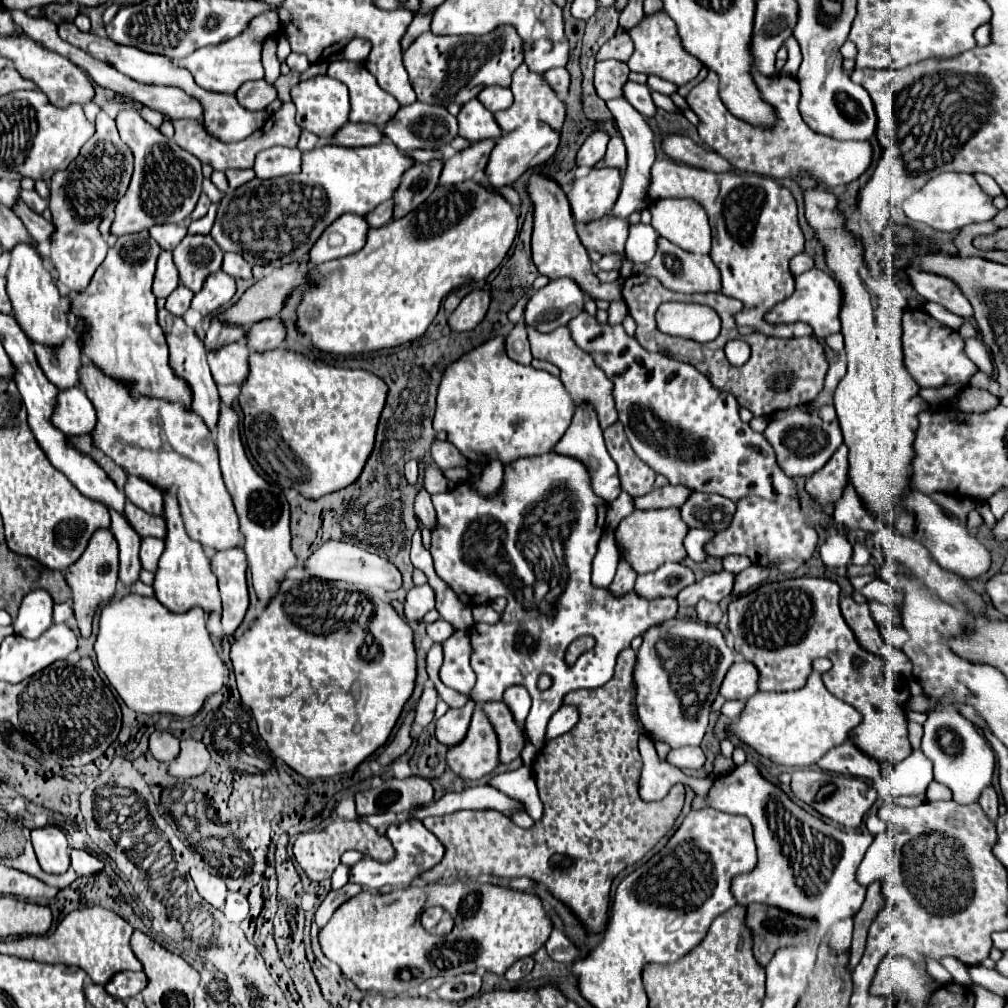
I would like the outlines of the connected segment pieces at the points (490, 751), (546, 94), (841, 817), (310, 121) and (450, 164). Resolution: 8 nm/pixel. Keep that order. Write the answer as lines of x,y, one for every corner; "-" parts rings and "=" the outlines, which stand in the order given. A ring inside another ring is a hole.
481,707
473,711
463,743
449,747
447,765
463,781
477,781
499,765
497,735
=
519,65
517,71
513,73
511,91
513,91
513,97
515,97
513,105
505,111
495,113
495,121
503,129
503,133
509,133
509,131
517,129
519,123
523,123
525,119
545,119
545,123
551,125
551,129
561,131
563,121
565,121
565,105
563,105
563,101
559,101
555,91
543,81
541,75
535,75
535,73
527,71
527,65
=
795,771
791,775
791,791
799,801
811,805
819,815
831,819
845,829
857,829
865,813
877,799
877,793
863,779
845,777
831,771
=
315,75
311,79
299,81
293,89
291,89
291,99
297,107
297,125
301,129
307,129
315,135
319,135
321,143
325,143
343,123
347,123
347,115
349,115
349,95
347,95
347,87
343,83
339,83
337,79
331,79
329,75
=
485,139
485,143
469,145
467,151
461,151
445,161
439,185
455,185
479,175
489,161
489,153
495,147
493,139

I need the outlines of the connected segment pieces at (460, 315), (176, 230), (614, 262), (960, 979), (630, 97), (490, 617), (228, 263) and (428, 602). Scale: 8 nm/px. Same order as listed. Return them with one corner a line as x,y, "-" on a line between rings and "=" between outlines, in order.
471,291
469,295
463,297
463,301
459,303
459,307
449,315
449,327
453,331
471,331
475,329
489,307
489,293
487,291
=
167,223
167,225
153,225
149,229
151,237
159,243
161,249
167,249
167,251
173,251
181,239
187,235
187,227
181,225
181,223
=
617,253
603,255
601,261
597,261
595,265
597,265
597,269
605,269
605,271
609,271
609,269
619,269
619,265
621,265
621,257
623,257
623,255
617,255
=
945,957
940,963
951,974
954,982
967,987
973,984
969,977
968,966
961,963
961,961
952,957
=
625,81
625,85
623,85
623,95
625,95
625,99
635,107
635,111
639,111
645,119
649,119
649,117
655,115
657,107
655,107
655,103
651,101
649,87
639,85
639,83
633,83
633,81
=
479,605
477,609
473,609
473,617
475,617
475,621
483,621
489,625
499,623
499,613
495,613
491,605
=
225,253
223,255
223,271
227,271
231,277
251,277
251,265
239,255
239,253
=
426,583
421,587
413,587
407,597
405,597
405,619
413,619
413,621
421,621
425,613
429,613
435,607
435,597
433,597
433,589

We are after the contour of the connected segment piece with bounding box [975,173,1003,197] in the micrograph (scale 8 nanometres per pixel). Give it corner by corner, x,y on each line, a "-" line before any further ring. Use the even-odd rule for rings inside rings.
979,173
979,175
975,175
975,181
979,183
979,187
989,195
989,197
997,197
997,195
1003,195
1003,191
997,187
997,183
989,177
989,175
983,175
983,173

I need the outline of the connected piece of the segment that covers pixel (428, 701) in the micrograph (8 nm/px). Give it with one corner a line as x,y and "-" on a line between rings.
429,685
429,687
425,687
425,691
423,691
423,695
421,695
419,703
417,703
417,709
415,709
415,713
417,713
415,721
421,727
425,727
425,725
429,725
433,721
435,705
437,705
437,691
435,691
433,685

